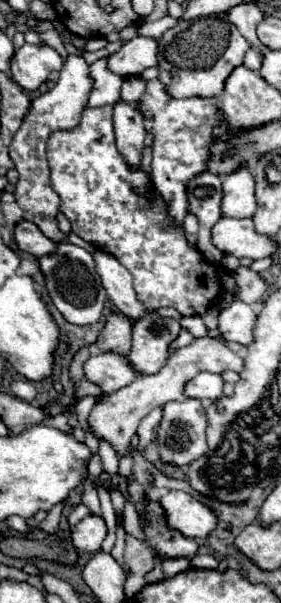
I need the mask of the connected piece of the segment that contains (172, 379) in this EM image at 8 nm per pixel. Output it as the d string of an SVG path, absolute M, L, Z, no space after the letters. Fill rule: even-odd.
M196 338L192 344L178 348L170 354L166 366L152 374L152 376L144 376L138 374L136 380L132 384L128 384L128 388L122 388L110 396L106 396L102 402L94 404L88 424L90 430L98 436L98 438L106 438L114 450L118 452L118 456L124 456L132 436L138 430L140 420L150 414L156 406L164 406L166 402L172 400L184 400L184 386L188 384L188 380L192 380L198 372L214 372L214 374L222 374L224 370L234 370L234 372L242 372L244 370L244 360L232 352L220 338Z

